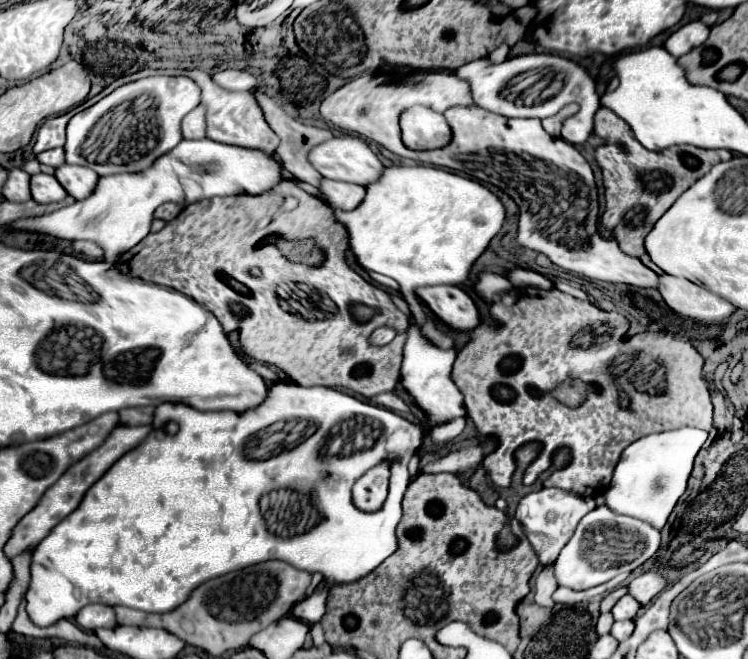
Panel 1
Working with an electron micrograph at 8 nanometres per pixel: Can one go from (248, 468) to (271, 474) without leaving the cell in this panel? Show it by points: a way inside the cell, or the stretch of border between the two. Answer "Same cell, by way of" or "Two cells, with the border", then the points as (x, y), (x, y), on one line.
Same cell, by way of (263, 465)

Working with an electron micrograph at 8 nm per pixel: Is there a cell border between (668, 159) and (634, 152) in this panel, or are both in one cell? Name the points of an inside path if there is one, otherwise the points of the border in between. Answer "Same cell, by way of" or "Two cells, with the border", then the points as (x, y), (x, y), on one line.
Same cell, by way of (650, 165)

